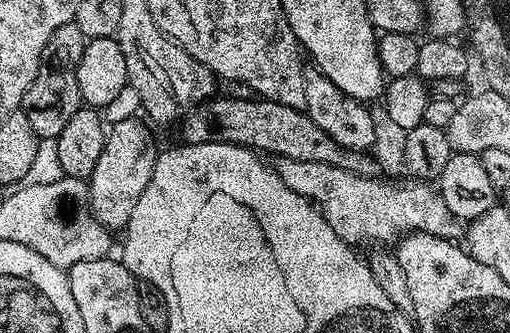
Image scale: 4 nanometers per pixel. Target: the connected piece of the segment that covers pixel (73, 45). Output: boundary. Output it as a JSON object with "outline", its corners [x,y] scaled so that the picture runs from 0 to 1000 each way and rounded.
{"outline":[[[141,66],[127,78],[112,78],[112,90],[104,90],[104,102],[96,102],[96,126],[88,126],[88,150],[80,162],[76,207],[57,270],[49,270],[41,315],[49,354],[57,354],[57,378],[65,378],[69,405],[78,420],[106,420],[110,408],[116,408],[120,390],[127,390],[135,354],[143,354],[143,342],[151,342],[151,330],[159,321],[151,270],[151,198],[159,186],[159,162],[167,150],[171,123],[171,111],[163,108],[155,81]]]}

